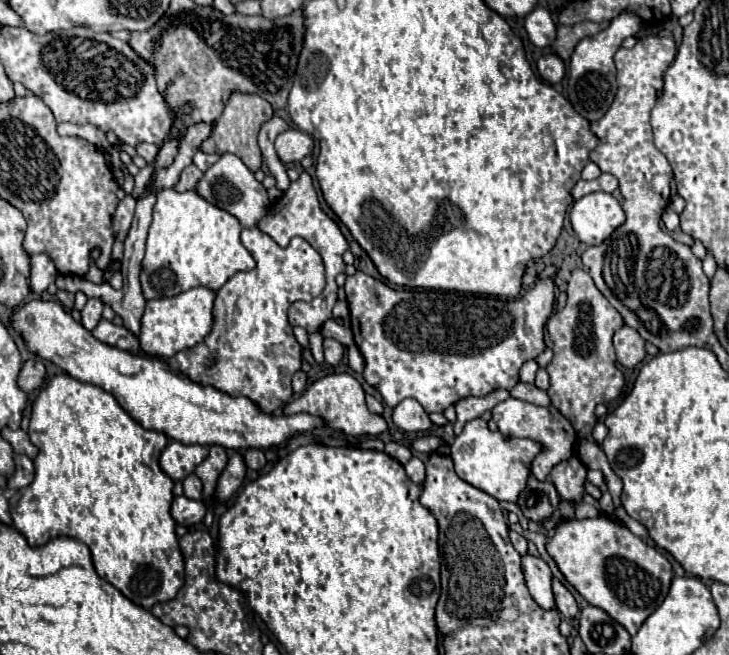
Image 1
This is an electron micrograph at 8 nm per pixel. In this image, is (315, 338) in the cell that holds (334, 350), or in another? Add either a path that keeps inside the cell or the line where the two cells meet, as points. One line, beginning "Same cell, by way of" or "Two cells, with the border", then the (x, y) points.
Two cells, with the border (324, 339), (323, 349), (325, 351), (324, 354), (326, 362)

